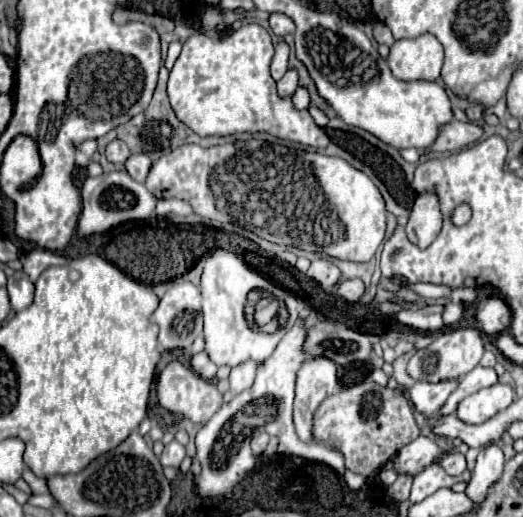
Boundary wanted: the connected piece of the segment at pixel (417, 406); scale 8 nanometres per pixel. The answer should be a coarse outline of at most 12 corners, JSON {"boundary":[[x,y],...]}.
{"boundary":[[393,378],[415,412],[431,418],[457,382],[415,382],[407,392]]}

